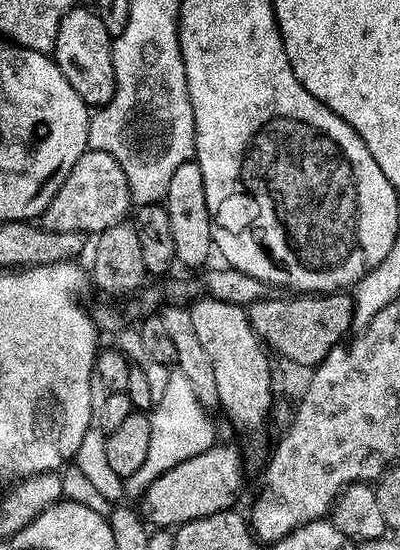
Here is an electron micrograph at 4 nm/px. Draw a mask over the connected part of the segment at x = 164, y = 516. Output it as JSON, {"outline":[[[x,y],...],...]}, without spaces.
{"outline":[[[214,443],[210,449],[203,451],[199,455],[195,455],[191,459],[183,459],[183,463],[179,463],[175,467],[171,467],[171,471],[167,471],[163,475],[159,475],[159,479],[155,479],[145,490],[143,496],[140,498],[139,512],[146,522],[153,527],[176,527],[183,524],[185,521],[190,521],[196,517],[203,515],[215,515],[219,511],[230,508],[234,504],[233,500],[237,497],[237,492],[241,489],[241,457],[243,461],[243,453],[236,449],[233,445],[221,445],[221,443]]]}

